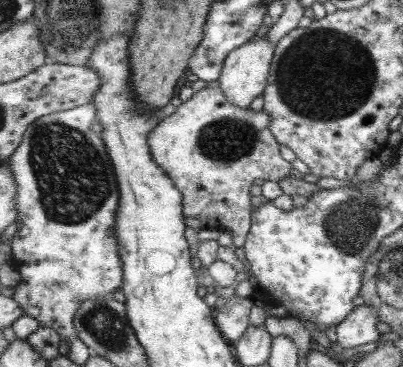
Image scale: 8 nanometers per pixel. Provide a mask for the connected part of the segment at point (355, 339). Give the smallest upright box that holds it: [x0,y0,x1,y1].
[337,303,381,349]

